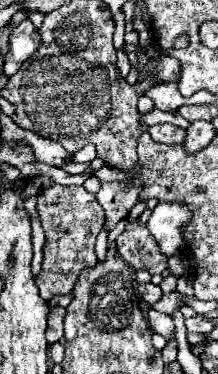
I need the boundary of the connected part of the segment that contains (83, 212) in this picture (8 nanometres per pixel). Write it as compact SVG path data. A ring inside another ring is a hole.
M53 184L39 192L37 211L45 231L45 248L43 248L43 268L37 276L37 286L45 300L51 300L57 294L69 294L77 282L79 272L93 268L97 256L93 252L95 238L103 228L105 214L99 206L95 194L87 192L83 186L61 186Z

